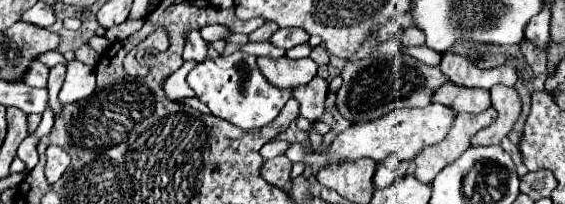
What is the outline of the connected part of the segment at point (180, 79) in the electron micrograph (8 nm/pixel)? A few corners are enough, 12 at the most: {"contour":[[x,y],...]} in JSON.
{"contour":[[184,62],[163,85],[168,100],[194,96],[186,76],[198,62]]}

